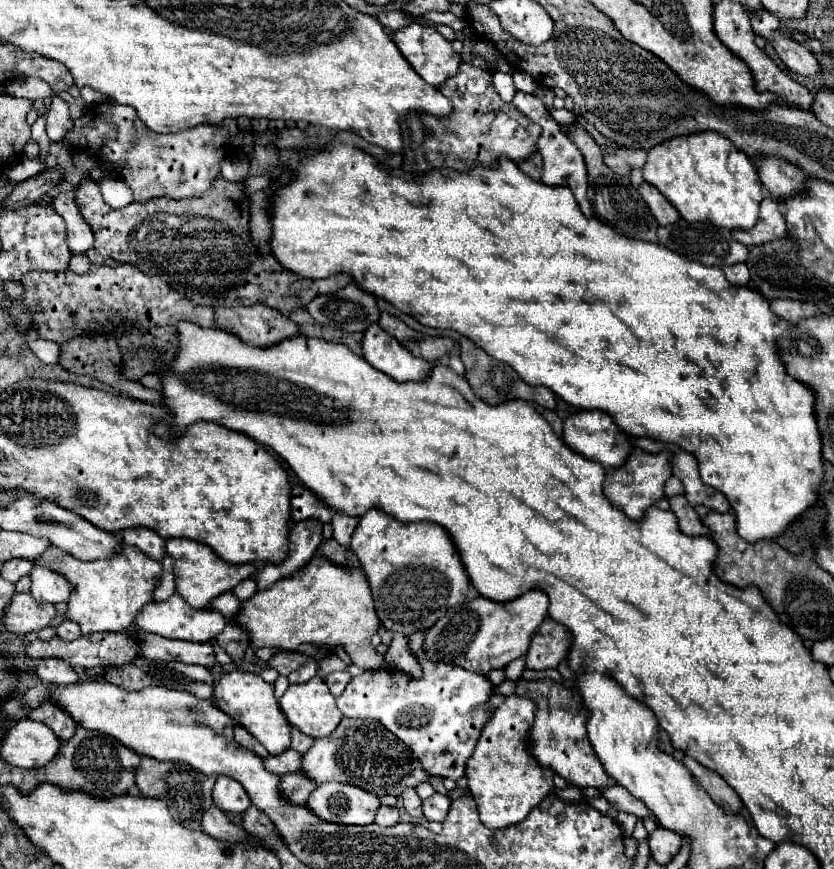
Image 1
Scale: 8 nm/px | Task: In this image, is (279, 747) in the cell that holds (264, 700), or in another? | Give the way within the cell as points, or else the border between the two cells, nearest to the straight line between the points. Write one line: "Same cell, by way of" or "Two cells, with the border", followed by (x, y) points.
Same cell, by way of (265, 722)

